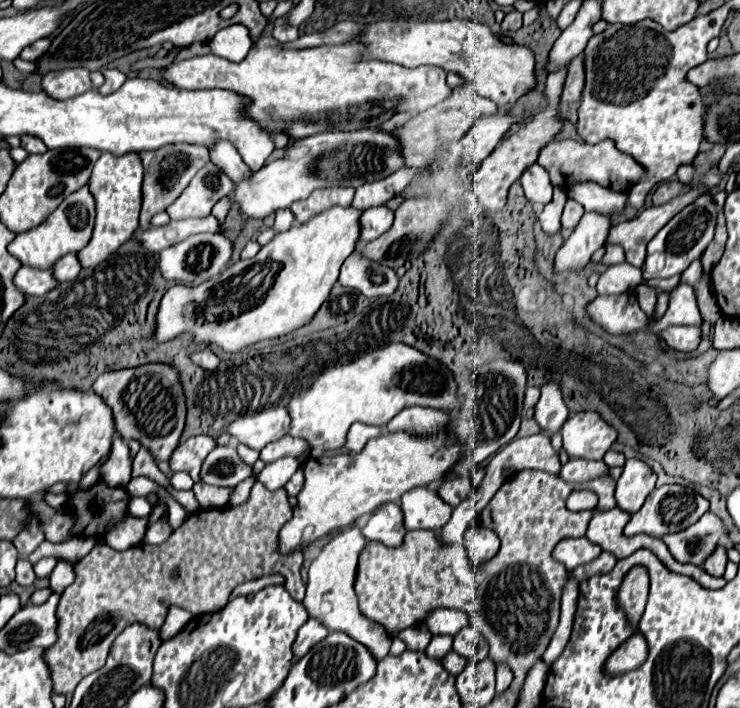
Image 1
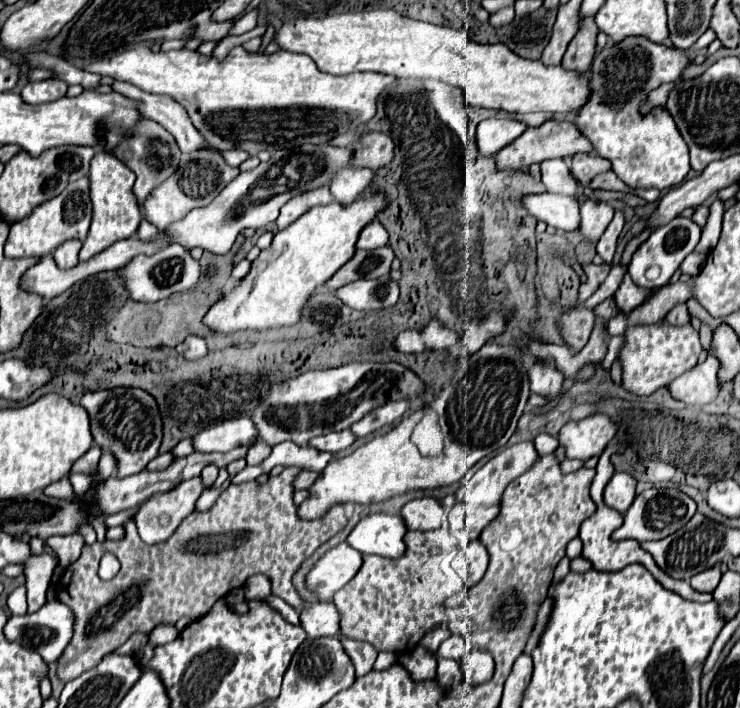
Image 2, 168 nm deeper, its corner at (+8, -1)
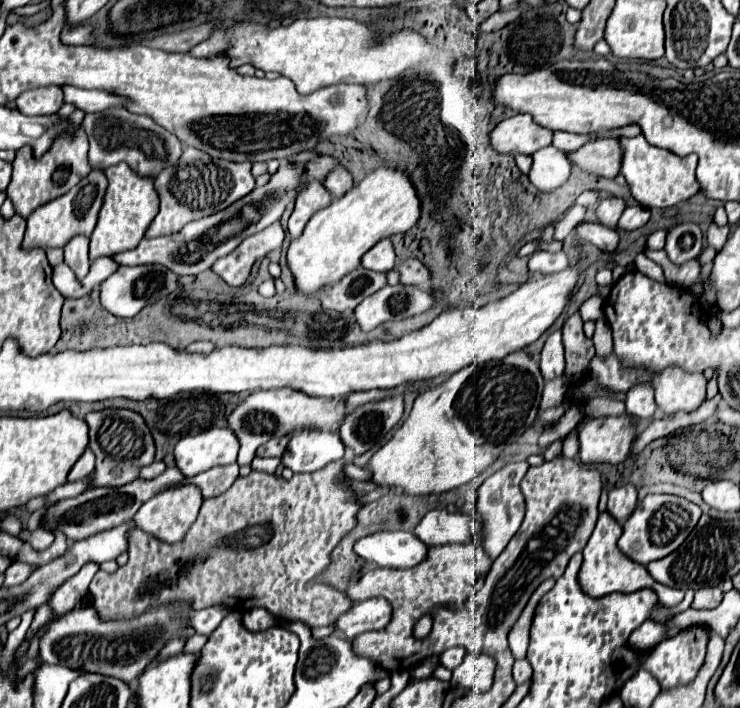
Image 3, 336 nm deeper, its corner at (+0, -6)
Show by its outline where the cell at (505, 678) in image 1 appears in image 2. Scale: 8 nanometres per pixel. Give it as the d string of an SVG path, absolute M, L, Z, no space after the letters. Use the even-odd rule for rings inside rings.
M470 650L460 658L460 672L466 682L470 684L482 684L492 678L494 672L494 660L490 652L484 650Z

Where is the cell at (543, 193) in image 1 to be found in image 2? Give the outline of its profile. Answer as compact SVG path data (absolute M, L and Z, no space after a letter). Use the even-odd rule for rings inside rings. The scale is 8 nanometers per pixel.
M538 194L538 196L526 196L524 208L538 220L564 230L564 232L576 232L580 228L580 204L578 200L562 194Z

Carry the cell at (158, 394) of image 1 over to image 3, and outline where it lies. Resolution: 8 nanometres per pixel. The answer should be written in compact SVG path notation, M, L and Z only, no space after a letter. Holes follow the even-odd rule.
M102 409L86 415L90 427L90 449L96 455L96 469L92 473L96 487L120 487L134 481L142 467L150 465L156 455L152 431L144 417L130 409Z

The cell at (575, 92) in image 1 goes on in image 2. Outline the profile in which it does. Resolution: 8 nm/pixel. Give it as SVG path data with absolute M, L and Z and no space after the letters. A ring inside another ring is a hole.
M584 18L580 22L580 30L578 34L572 38L562 64L564 68L576 68L580 72L586 72L592 64L594 58L594 48L596 48L596 36L598 36L598 28L594 24L594 18Z

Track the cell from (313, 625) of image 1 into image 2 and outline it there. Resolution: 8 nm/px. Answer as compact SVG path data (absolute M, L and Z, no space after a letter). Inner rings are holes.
M318 602L308 606L306 610L300 612L302 628L310 638L320 638L320 636L336 636L340 630L340 612L336 610L334 604Z

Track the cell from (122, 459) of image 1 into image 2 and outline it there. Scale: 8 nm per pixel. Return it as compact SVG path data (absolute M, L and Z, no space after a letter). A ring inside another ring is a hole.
M92 444L92 448L74 462L70 472L92 472L100 460L100 454L102 454L102 450L96 448L96 444Z

